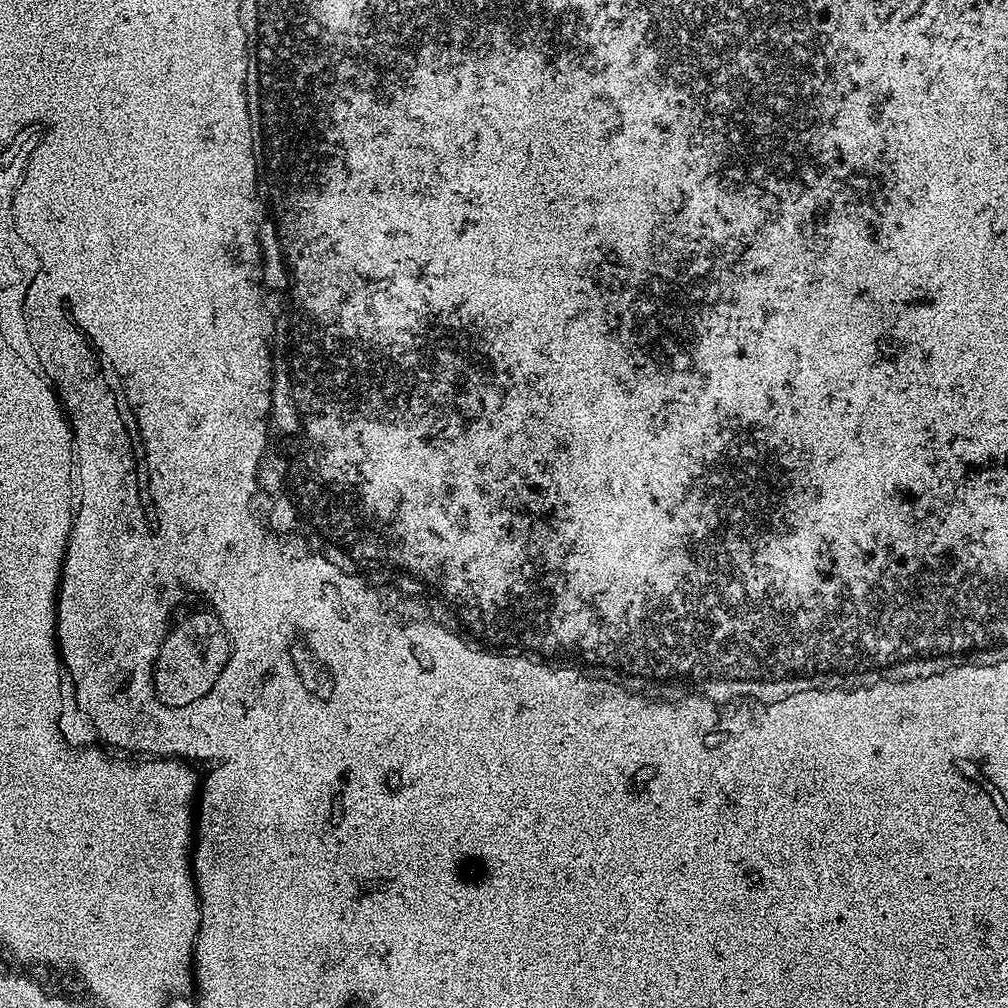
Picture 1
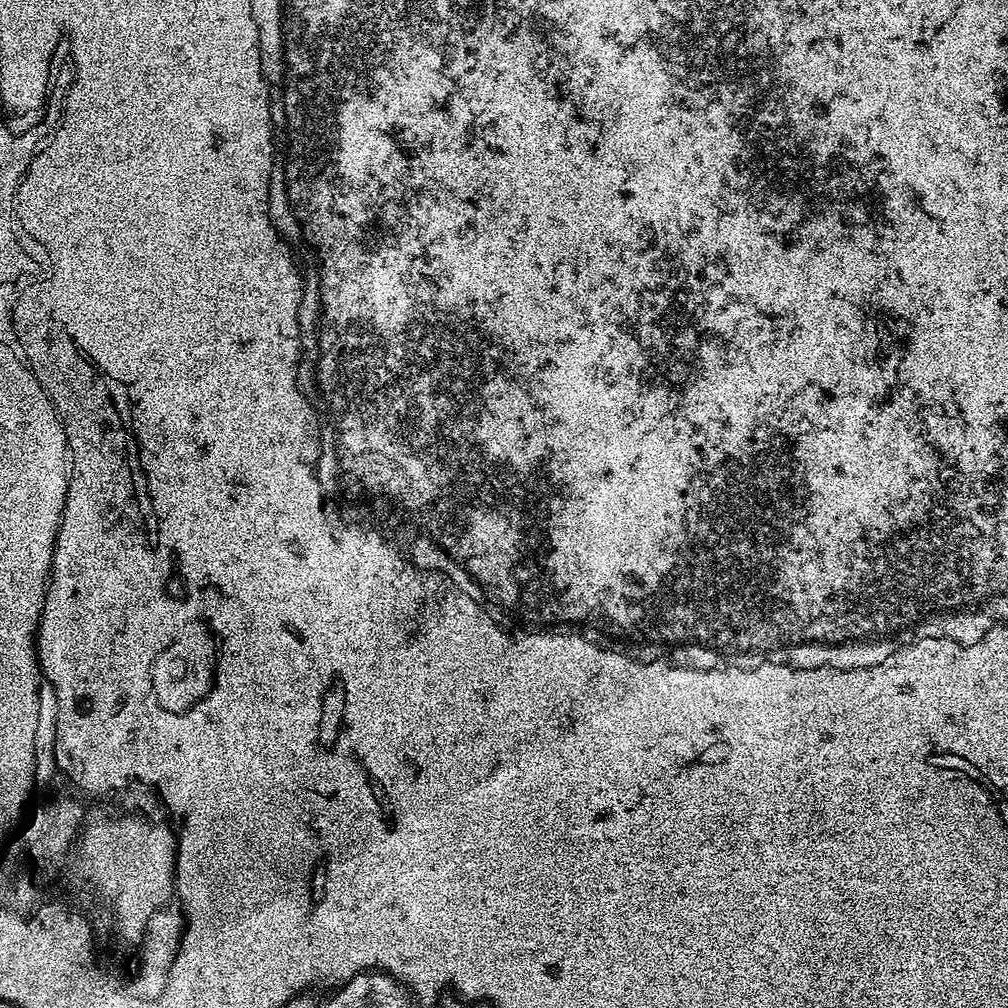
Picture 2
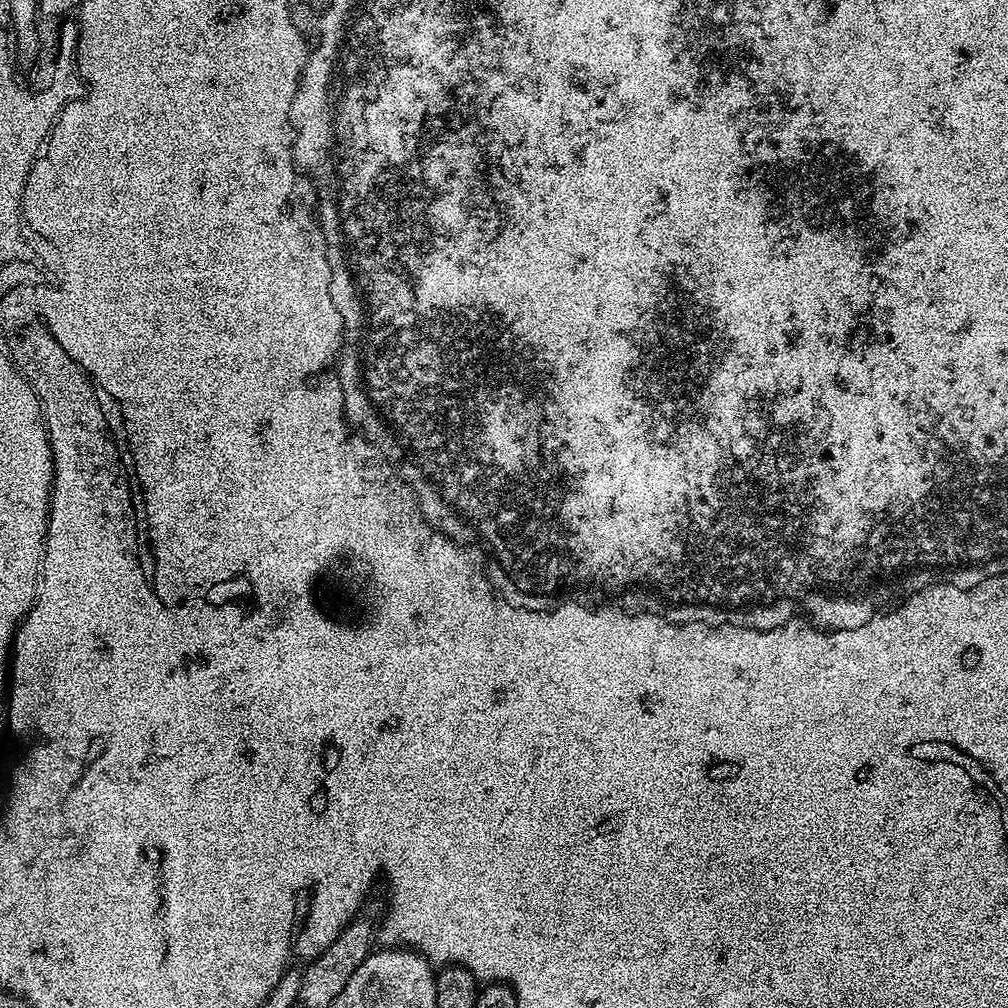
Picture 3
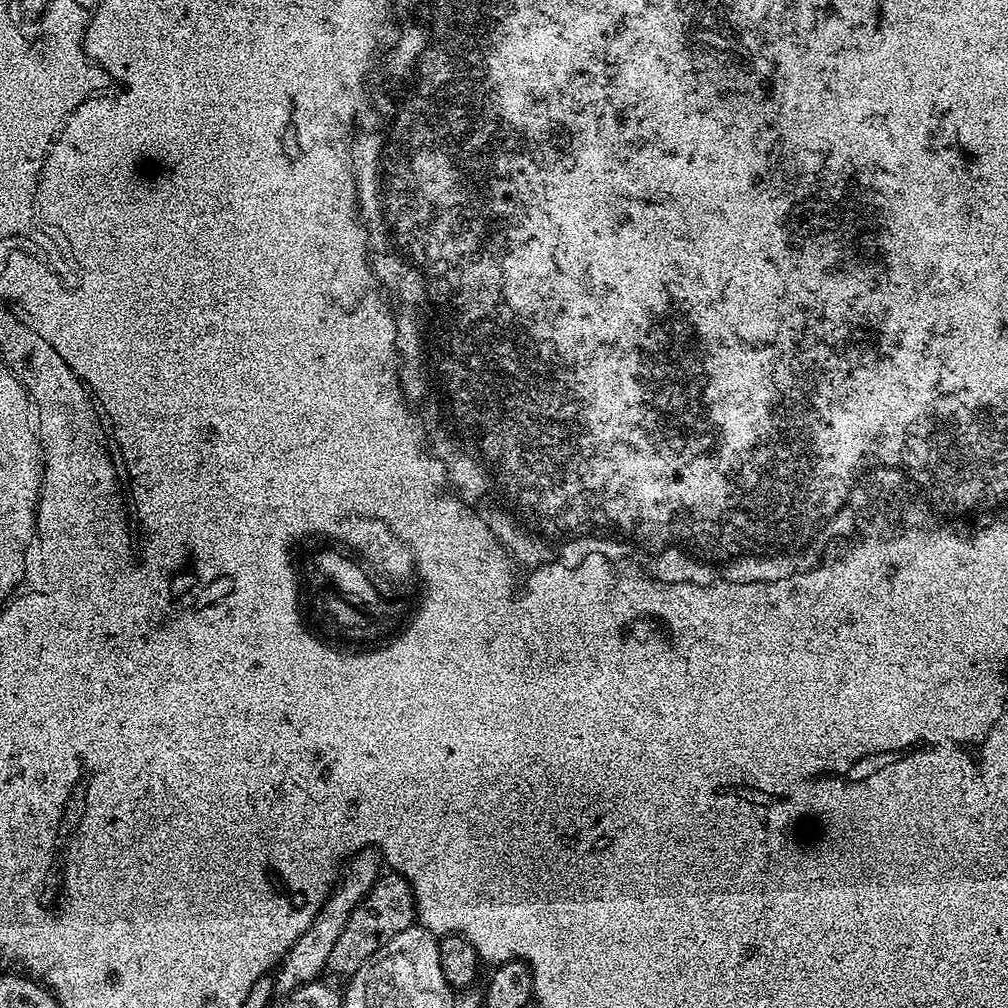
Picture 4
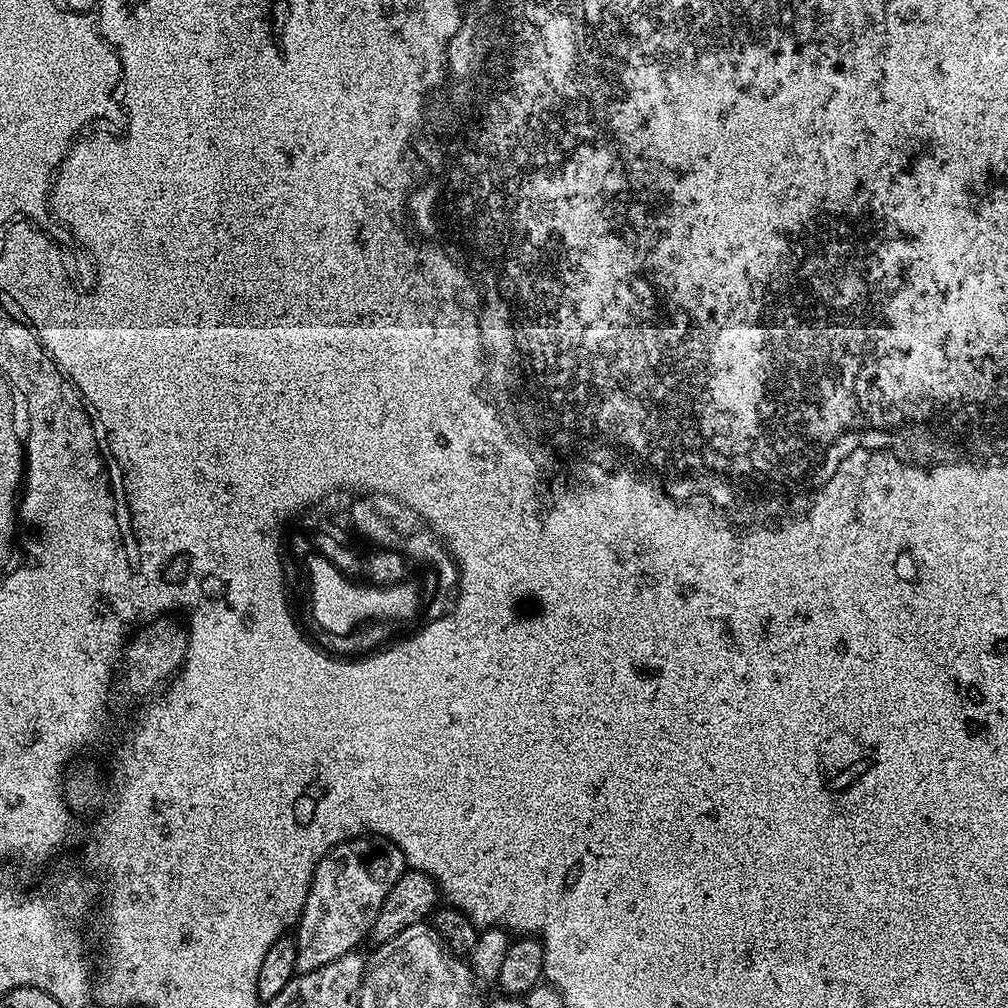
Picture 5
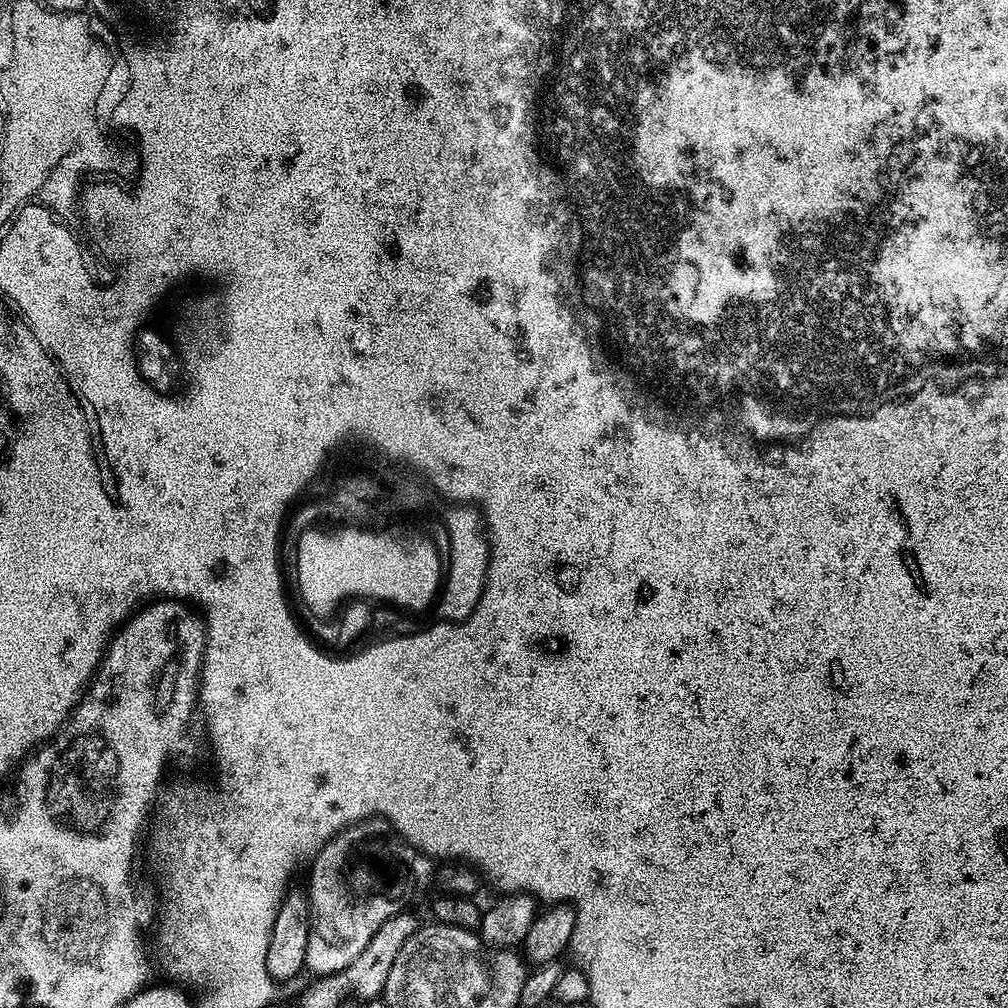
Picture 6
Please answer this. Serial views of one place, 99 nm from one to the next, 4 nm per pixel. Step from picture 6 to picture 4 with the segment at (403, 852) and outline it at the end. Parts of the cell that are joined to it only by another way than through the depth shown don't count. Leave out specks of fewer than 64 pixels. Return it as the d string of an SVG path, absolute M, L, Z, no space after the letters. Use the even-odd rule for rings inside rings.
M363 848L351 857L343 865L342 875L328 896L328 901L320 907L319 914L314 918L314 922L290 946L290 950L284 955L274 972L274 993L277 997L288 996L294 990L298 990L304 984L310 984L321 979L320 971L323 973L328 964L330 950L334 950L334 942L338 942L338 934L342 934L342 926L350 918L350 914L366 898L366 894L374 886L374 882L382 874L382 857L375 848Z

